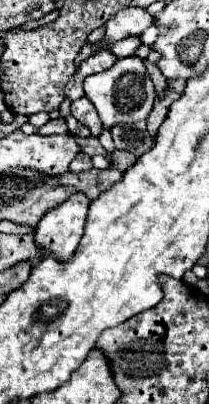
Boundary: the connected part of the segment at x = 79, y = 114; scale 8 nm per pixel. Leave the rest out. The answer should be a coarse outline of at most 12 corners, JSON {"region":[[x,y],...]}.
{"region":[[85,96],[71,102],[71,114],[99,136],[103,124]]}

